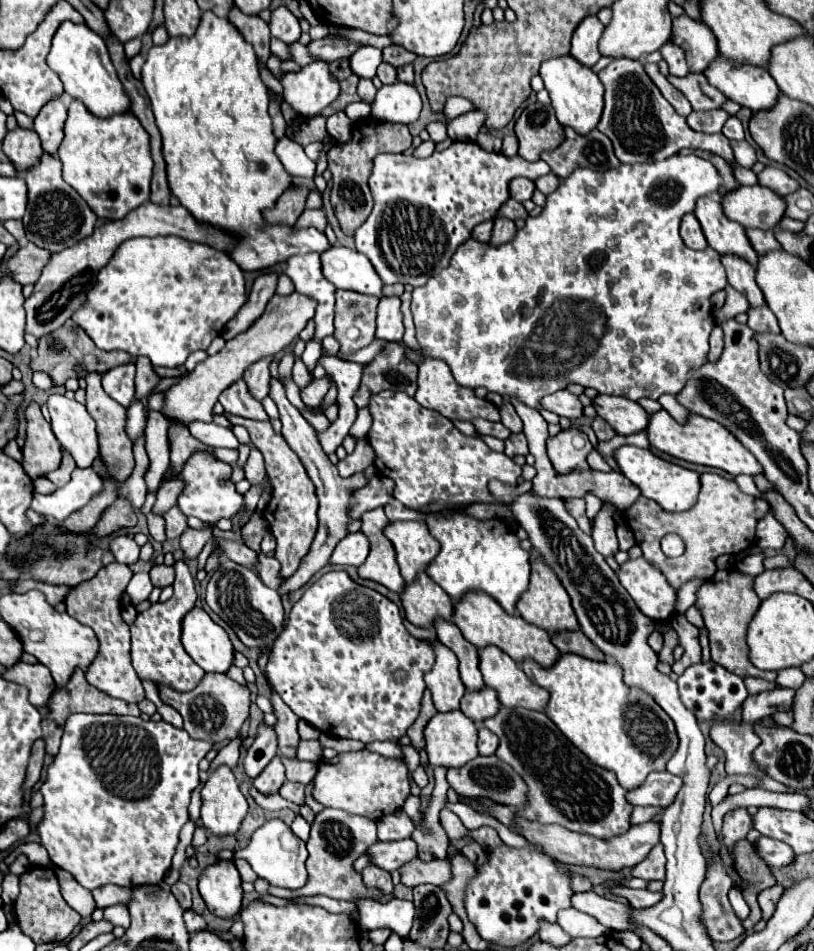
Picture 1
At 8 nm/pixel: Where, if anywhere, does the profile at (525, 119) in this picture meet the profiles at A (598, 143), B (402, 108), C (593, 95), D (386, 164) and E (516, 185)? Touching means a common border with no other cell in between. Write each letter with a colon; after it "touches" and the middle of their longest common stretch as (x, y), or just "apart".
A: touches (557, 146)
B: apart
C: touches (556, 116)
D: touches (526, 159)
E: apart

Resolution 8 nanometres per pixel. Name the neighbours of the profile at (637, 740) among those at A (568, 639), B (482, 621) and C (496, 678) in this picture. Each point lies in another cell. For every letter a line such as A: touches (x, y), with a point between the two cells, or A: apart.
A: touches (584, 656)
B: touches (539, 664)
C: touches (536, 684)

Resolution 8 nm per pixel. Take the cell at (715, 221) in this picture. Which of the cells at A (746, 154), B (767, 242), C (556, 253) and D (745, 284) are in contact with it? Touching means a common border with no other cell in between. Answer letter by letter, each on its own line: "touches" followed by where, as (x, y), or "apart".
A: apart
B: touches (751, 244)
C: touches (707, 197)
D: touches (740, 258)

